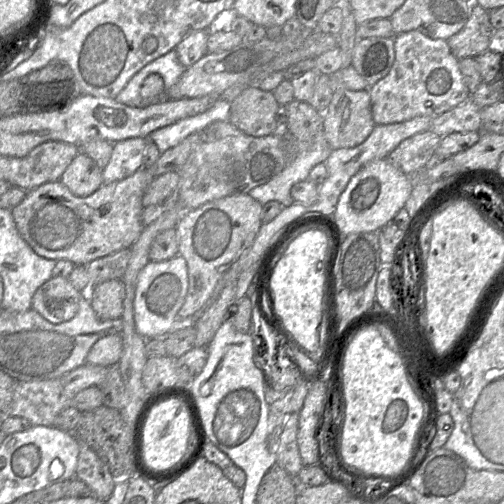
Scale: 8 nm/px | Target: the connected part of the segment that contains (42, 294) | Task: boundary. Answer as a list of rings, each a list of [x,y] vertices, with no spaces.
[[[53,276],[36,290],[31,308],[51,323],[62,323],[76,315],[83,293],[67,277]]]

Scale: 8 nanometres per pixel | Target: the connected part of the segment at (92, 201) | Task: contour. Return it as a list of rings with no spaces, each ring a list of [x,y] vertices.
[[[142,167],[123,180],[103,184],[87,197],[74,195],[61,181],[53,181],[26,191],[24,199],[11,209],[13,220],[20,236],[41,257],[55,261],[68,260],[76,265],[87,265],[91,261],[131,248],[144,227],[141,221],[142,199],[145,190],[155,177]]]

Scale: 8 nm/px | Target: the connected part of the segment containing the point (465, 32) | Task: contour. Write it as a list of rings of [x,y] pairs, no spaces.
[[[471,2],[470,16],[466,24],[446,41],[458,60],[476,58],[489,50],[495,31],[489,19],[489,11]]]

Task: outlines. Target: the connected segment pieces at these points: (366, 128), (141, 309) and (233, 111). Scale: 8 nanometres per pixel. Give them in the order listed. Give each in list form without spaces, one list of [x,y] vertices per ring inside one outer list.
[[[338,85],[323,113],[323,135],[331,149],[363,143],[375,125],[369,90],[354,91]]]
[[[181,255],[165,261],[149,261],[137,276],[133,301],[137,332],[145,339],[164,338],[178,323],[178,312],[188,292],[188,269]]]
[[[250,85],[230,102],[229,121],[253,137],[285,134],[285,128],[280,128],[276,120],[279,106],[273,92]]]

